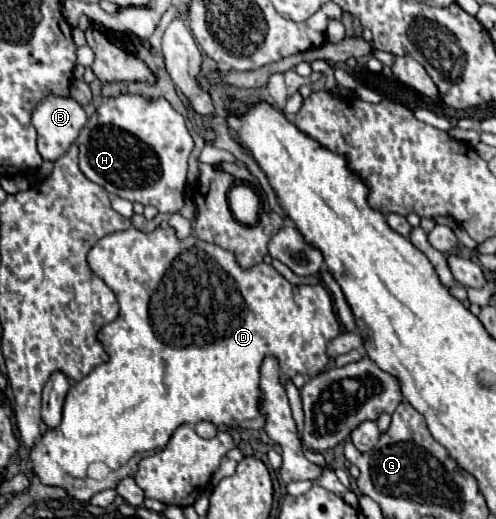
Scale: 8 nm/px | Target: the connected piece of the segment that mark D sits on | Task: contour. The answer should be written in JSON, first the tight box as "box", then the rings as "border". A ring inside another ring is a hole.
{"box":[29,227,339,503],"border":[[[135,227],[127,229],[127,231],[117,231],[117,233],[111,233],[103,239],[99,239],[89,255],[87,255],[87,261],[89,261],[89,267],[93,273],[97,273],[105,283],[107,287],[115,293],[117,301],[119,301],[119,317],[105,325],[101,331],[99,331],[99,339],[105,347],[105,351],[109,353],[109,361],[107,363],[101,363],[97,365],[87,377],[83,377],[79,383],[73,383],[69,393],[67,393],[67,399],[65,399],[65,419],[61,419],[59,427],[55,429],[47,429],[45,435],[39,439],[39,443],[29,451],[29,461],[33,465],[33,471],[35,475],[43,481],[43,484],[49,486],[59,486],[61,489],[67,491],[69,497],[77,499],[77,501],[83,501],[83,503],[89,503],[89,499],[103,491],[103,489],[115,489],[115,485],[123,479],[123,477],[131,477],[135,473],[135,465],[137,465],[137,459],[129,461],[133,455],[139,455],[142,457],[143,453],[155,453],[155,451],[161,451],[169,437],[173,435],[173,431],[183,425],[183,423],[189,423],[189,425],[195,425],[199,421],[209,421],[217,427],[243,427],[243,429],[259,429],[259,425],[265,425],[265,419],[263,419],[263,411],[259,411],[259,399],[261,399],[261,387],[259,387],[259,379],[261,379],[261,365],[263,365],[263,359],[265,357],[275,357],[279,361],[279,381],[285,385],[287,381],[291,381],[297,373],[301,375],[317,375],[325,369],[325,365],[329,363],[329,355],[327,355],[327,343],[331,339],[335,339],[339,335],[339,321],[335,319],[335,313],[333,313],[333,299],[331,295],[325,291],[325,287],[321,283],[317,285],[293,285],[289,283],[283,275],[279,275],[273,265],[267,265],[267,263],[257,263],[255,267],[249,267],[249,269],[243,269],[239,267],[239,263],[235,263],[235,255],[227,249],[221,249],[219,245],[213,245],[213,243],[207,243],[207,241],[201,241],[193,235],[189,235],[187,239],[179,239],[175,235],[175,231],[169,227],[169,229],[155,229],[153,233],[143,233]],[[93,461],[103,461],[107,463],[109,467],[117,469],[113,471],[107,479],[101,479],[101,481],[95,481],[95,479],[85,479],[85,473],[87,473],[87,467],[93,463]]]}

